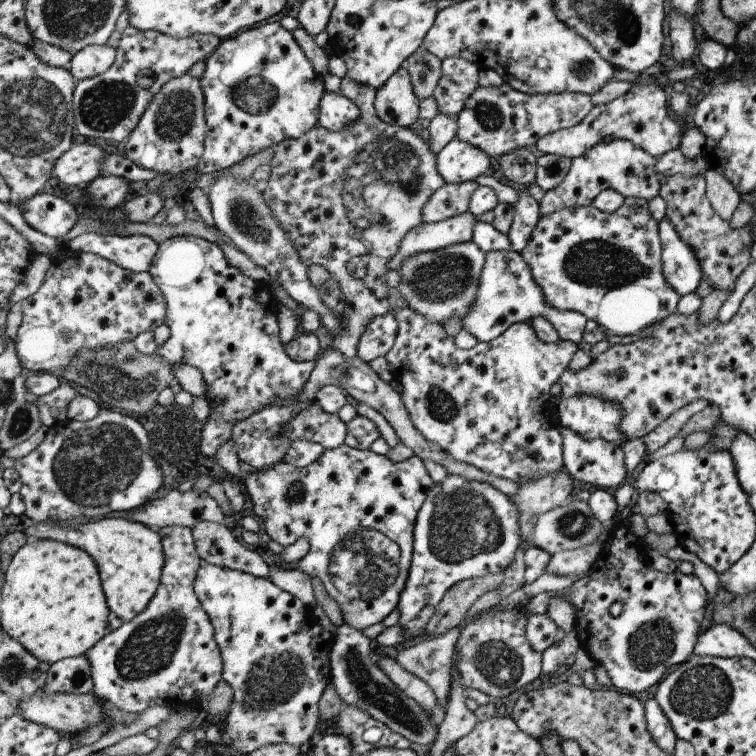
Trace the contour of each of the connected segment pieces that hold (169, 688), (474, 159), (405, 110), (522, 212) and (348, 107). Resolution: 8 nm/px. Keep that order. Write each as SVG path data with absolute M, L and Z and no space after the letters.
M173 525L158 530L162 536L166 566L162 583L150 605L133 620L123 623L121 628L110 631L89 652L92 666L94 693L99 699L109 700L120 711L140 714L148 708L168 706L170 708L197 708L200 700L207 698L219 684L224 671L224 660L210 614L203 608L195 592L198 570L203 565L195 544L192 528Z
M457 138L438 154L437 168L446 183L461 184L487 174L491 158L483 149Z
M403 66L376 92L374 103L387 124L409 128L419 118L419 101L410 72Z
M529 190L520 192L519 202L516 202L513 208L515 216L508 235L512 240L512 250L521 253L528 247L535 227L542 219L542 208L540 202L533 198Z
M327 92L322 98L319 125L337 132L354 125L362 115L359 105L349 97Z

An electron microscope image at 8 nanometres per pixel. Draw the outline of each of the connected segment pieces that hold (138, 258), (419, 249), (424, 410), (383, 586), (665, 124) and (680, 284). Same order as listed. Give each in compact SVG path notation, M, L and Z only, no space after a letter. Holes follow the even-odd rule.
M83 233L68 246L73 253L97 253L124 269L136 273L149 273L160 243L143 235L103 235Z
M469 210L438 223L421 223L406 234L398 254L390 260L391 271L400 270L407 259L427 251L438 251L455 243L469 242L474 237L477 218Z
M411 307L393 308L399 323L398 339L395 346L387 353L389 362L393 364L397 380L403 385L402 399L406 404L407 410L410 412L413 424L423 433L425 438L432 440L445 449L455 460L473 465L483 472L508 478L517 485L520 485L524 480L536 479L549 474L557 474L562 471L564 466L564 438L562 435L561 425L557 421L556 399L551 394L551 388L558 383L561 375L570 368L571 361L574 359L577 351L582 349L578 344L571 341L564 341L562 338L559 343L547 343L540 337L536 330L527 323L515 323L511 328L508 328L501 336L494 338L489 342L480 342L472 349L462 349L456 339L443 325L428 321L422 314L414 311Z
M347 444L338 446L334 449L326 449L321 459L316 460L313 464L305 468L297 468L287 461L279 461L272 467L265 469L257 469L250 472L245 479L241 480L247 493L247 498L252 502L252 510L254 514L263 522L266 530L266 537L275 540L283 547L290 547L295 544L301 537L310 538L310 551L307 556L304 556L297 567L299 570L304 570L306 574L312 577L319 577L325 583L329 594L341 605L345 623L351 625L357 630L365 630L377 622L383 622L391 612L397 609L400 601L400 596L405 590L407 579L410 576L410 568L414 558L414 530L418 519L419 511L422 510L423 504L429 498L430 490L435 486L432 474L427 470L425 461L417 456L411 457L409 460L396 463L387 455L380 455L373 452L371 449L361 450ZM300 485L302 489L302 497L293 499L289 497L289 488L291 486Z
M633 83L623 95L605 104L595 105L582 123L570 129L549 133L536 144L543 153L569 157L583 156L585 151L609 139L630 140L636 147L647 151L652 157L678 147L683 128L681 122L669 111L662 87L653 83Z
M663 217L658 222L661 245L662 275L666 283L680 296L693 292L702 279L694 250L675 232L673 223Z

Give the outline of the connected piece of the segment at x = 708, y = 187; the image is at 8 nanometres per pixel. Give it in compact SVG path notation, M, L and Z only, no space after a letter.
M707 168L703 177L706 182L704 191L713 212L721 220L728 221L739 204L740 196L721 173Z

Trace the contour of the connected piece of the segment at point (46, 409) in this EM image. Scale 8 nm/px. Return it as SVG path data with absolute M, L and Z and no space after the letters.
M63 381L56 391L37 398L36 405L45 425L52 427L68 420L69 403L77 396L73 387L73 384Z

